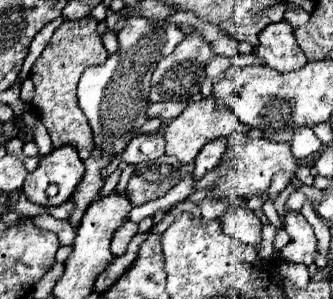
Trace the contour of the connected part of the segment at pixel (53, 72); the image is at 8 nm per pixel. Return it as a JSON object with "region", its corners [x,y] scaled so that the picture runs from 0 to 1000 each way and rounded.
{"region":[[[252,54],[240,67],[192,67],[186,87],[162,107],[150,147],[132,161],[120,194],[102,207],[102,334],[90,348],[102,388],[144,428],[156,482],[168,495],[210,482],[234,502],[240,528],[258,535],[276,508],[276,435],[264,415],[264,395],[252,375],[240,375],[240,355],[228,348],[228,281],[246,254],[246,241],[276,214],[312,214],[324,194],[324,174],[288,107],[288,60]]]}

